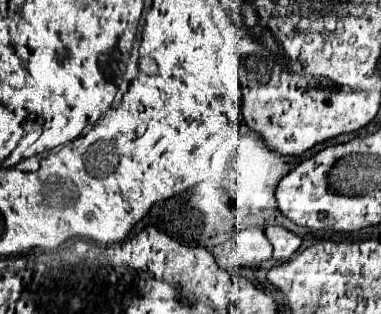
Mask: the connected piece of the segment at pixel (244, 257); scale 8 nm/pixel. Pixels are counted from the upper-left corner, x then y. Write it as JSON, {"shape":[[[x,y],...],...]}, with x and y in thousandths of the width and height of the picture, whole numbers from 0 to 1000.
{"shape":[[[638,723],[627,729],[617,774],[591,799],[591,844],[627,850],[627,844],[680,844],[711,825],[717,787],[701,768],[685,723]]]}

